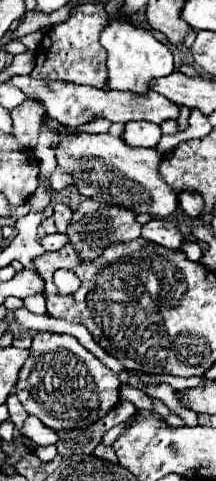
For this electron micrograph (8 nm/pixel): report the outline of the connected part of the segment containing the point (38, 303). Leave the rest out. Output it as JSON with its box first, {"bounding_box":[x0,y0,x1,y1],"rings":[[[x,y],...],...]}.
{"bounding_box":[25,294,46,314],"rings":[[[37,294],[25,299],[25,308],[29,311],[33,311],[35,314],[45,314],[46,310],[46,300],[43,294]]]}

